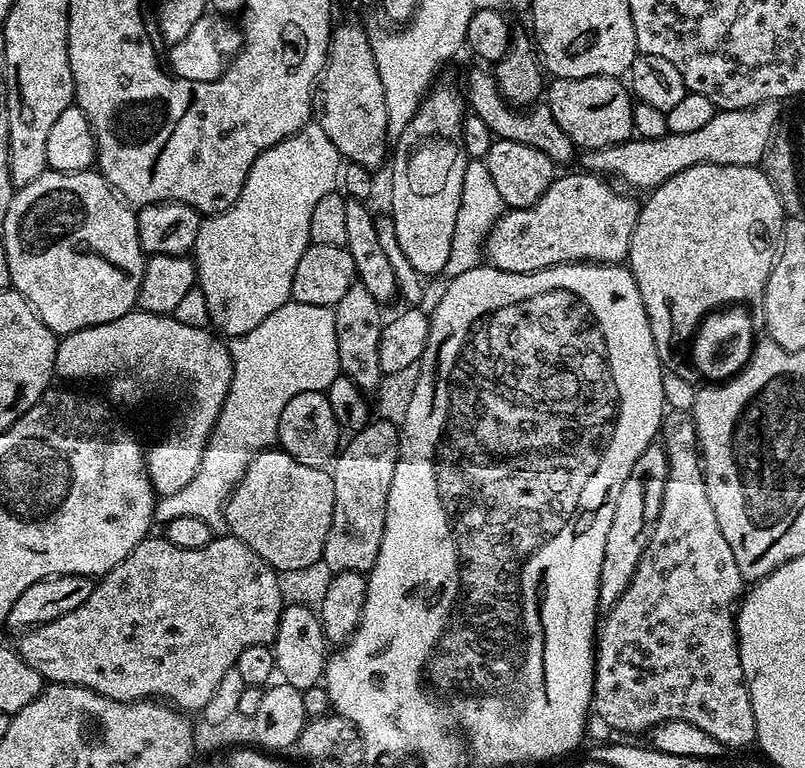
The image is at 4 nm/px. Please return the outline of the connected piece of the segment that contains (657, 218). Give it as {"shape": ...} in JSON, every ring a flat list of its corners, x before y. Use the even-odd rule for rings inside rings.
{"shape":[[690,166,659,188,651,189,649,196,636,220,626,264,638,282,660,363,679,370,682,378,695,381,695,367,682,367,684,360,686,364,685,345,695,336,704,317,725,306,747,305,747,300,763,301,766,282,784,239,786,213,760,166]]}

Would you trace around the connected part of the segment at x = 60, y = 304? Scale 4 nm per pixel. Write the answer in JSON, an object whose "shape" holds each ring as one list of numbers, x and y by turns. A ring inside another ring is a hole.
{"shape":[[45,170,38,178,34,178,34,182,13,191,2,228,11,287,20,292,22,298,26,298,41,322,57,337,114,322,114,318,122,318,137,307,146,253,138,242,136,212,133,205,123,200,99,171]]}

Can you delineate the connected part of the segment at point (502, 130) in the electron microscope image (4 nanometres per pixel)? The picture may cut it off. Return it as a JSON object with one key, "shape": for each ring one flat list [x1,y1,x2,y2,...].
{"shape":[[472,68,468,72,468,92,466,91,466,104,471,115,482,118,486,126,490,126,493,137,502,140,522,142,526,146,534,146,534,150,542,150,546,158,550,158,553,164,563,166,572,160,572,155,578,152,573,140,554,122,554,114,550,114,547,103,540,102,527,110,521,110,508,101,503,100,496,85,495,75,484,68]]}

